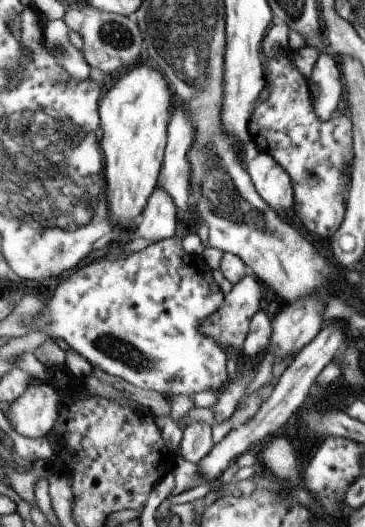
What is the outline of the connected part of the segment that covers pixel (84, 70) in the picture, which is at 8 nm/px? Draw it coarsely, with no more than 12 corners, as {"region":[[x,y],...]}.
{"region":[[64,19],[53,20],[45,45],[77,81],[90,78],[84,53],[71,43]]}

